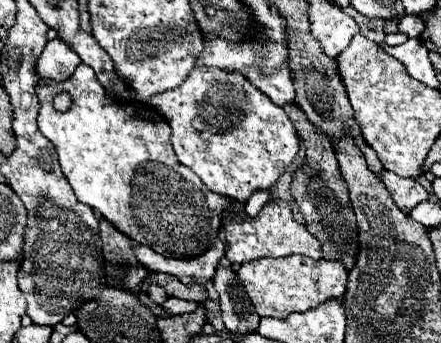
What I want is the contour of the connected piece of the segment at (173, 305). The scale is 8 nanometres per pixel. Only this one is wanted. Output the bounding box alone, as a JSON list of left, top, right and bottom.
[165,297,201,315]

